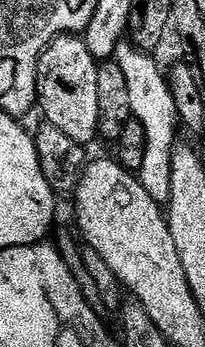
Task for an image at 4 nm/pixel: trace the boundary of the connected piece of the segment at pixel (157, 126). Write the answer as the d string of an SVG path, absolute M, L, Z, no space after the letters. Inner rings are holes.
M123 40L118 44L114 60L126 76L132 117L140 121L142 128L146 128L146 160L142 160L142 168L138 171L138 177L141 184L149 190L158 191L159 194L158 189L160 189L159 197L166 200L170 196L172 152L178 145L178 139L176 139L178 119L174 108L174 96L168 87L165 71L163 69L160 71L152 58L155 57L151 53L138 49L132 45L131 41Z

